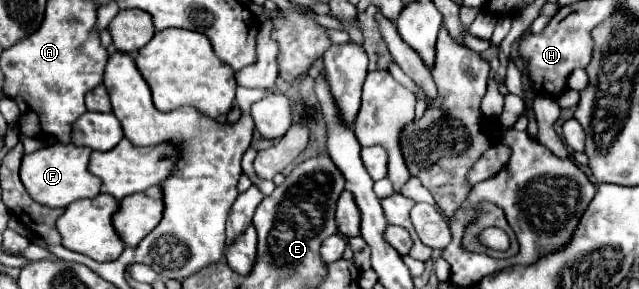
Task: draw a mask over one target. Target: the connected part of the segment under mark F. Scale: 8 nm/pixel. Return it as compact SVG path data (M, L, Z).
M54 143L46 145L34 153L22 157L20 181L24 183L28 195L46 207L68 207L78 199L92 199L100 193L100 181L88 173L88 159L92 149L76 147L72 143Z

